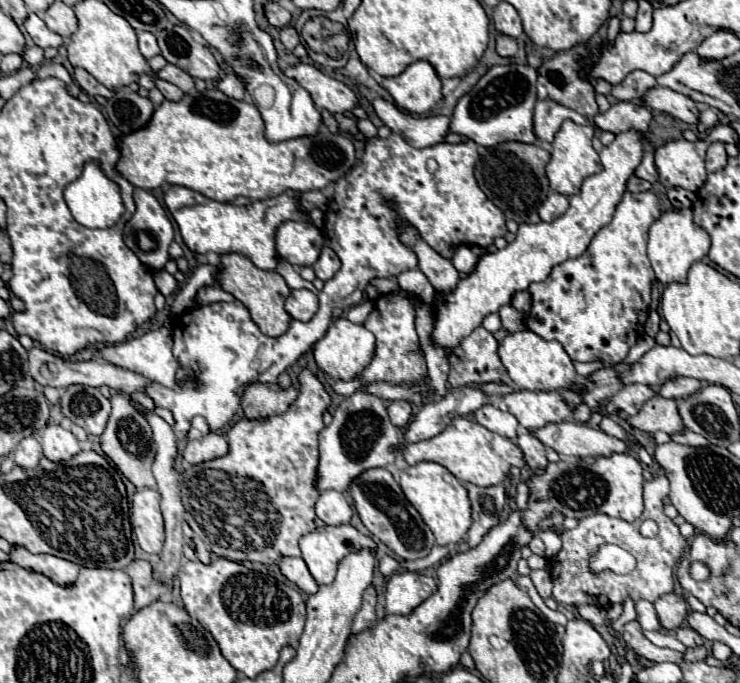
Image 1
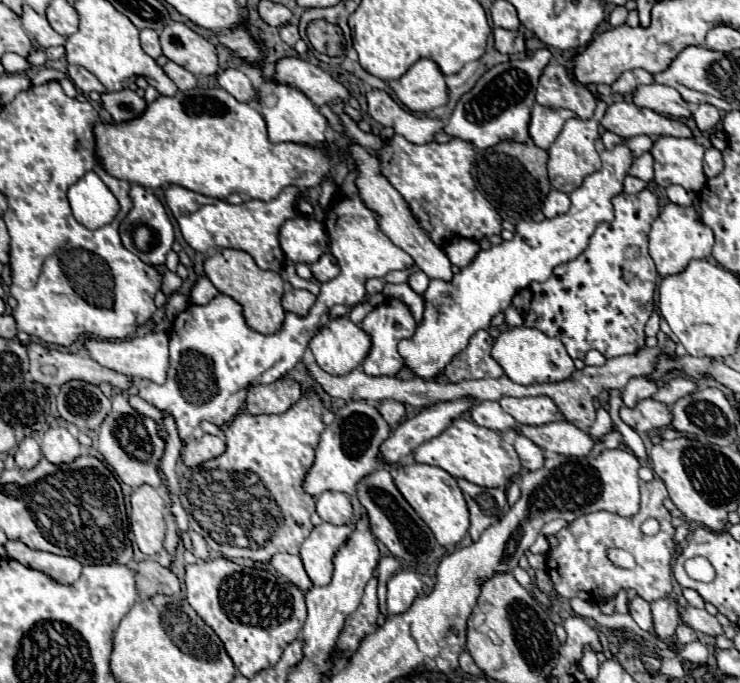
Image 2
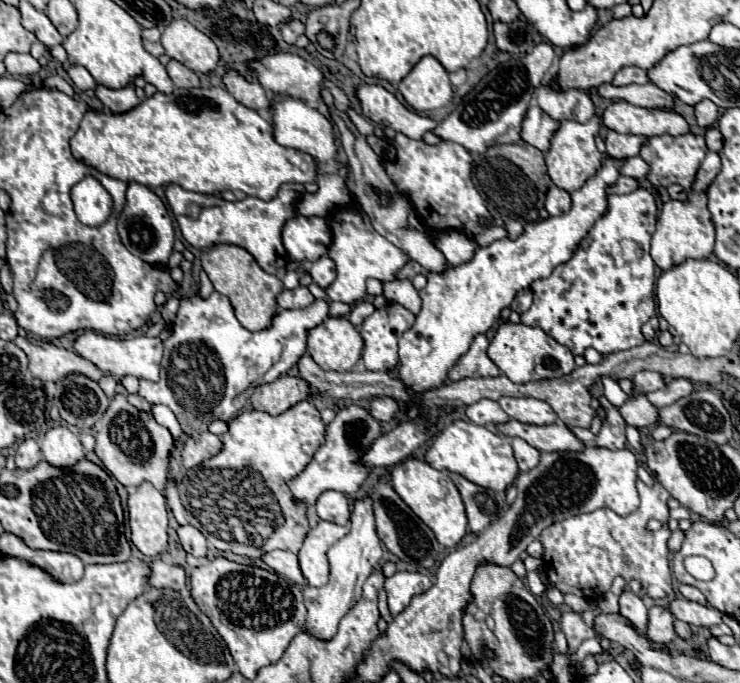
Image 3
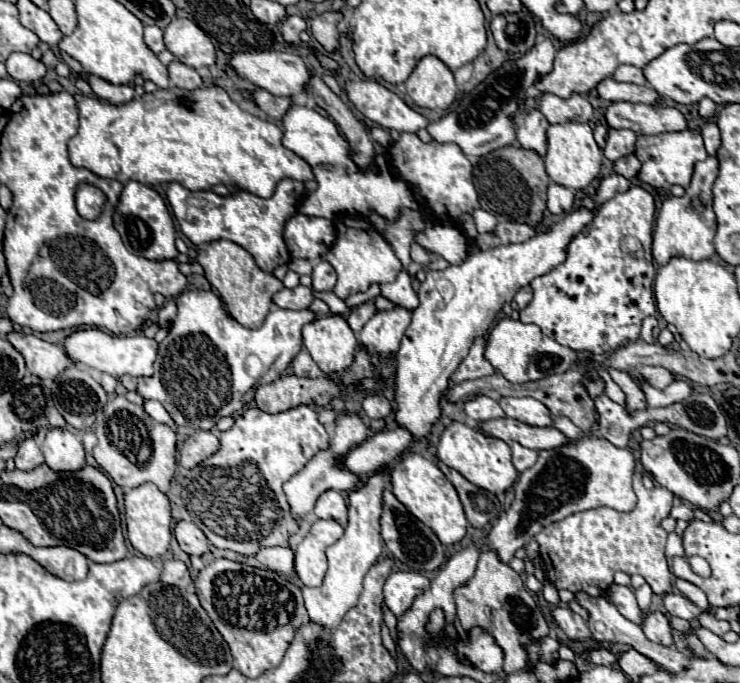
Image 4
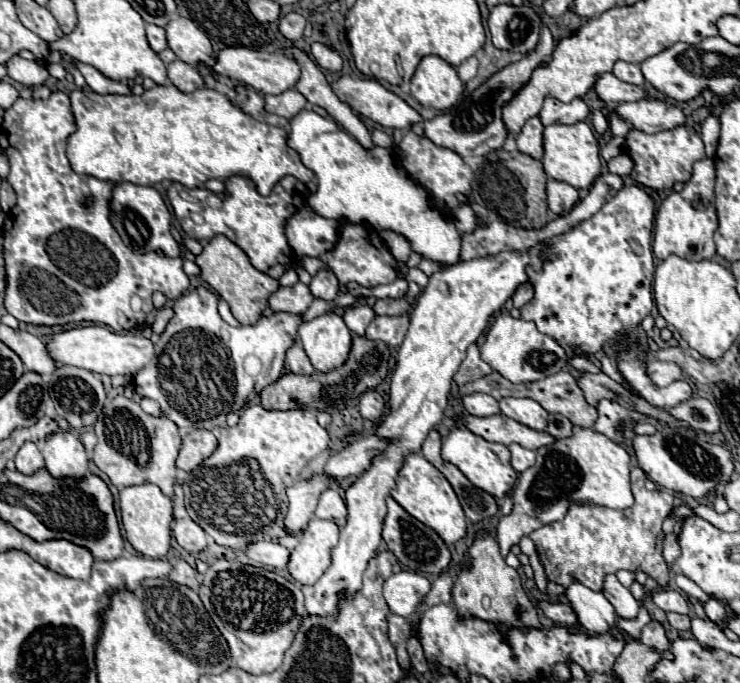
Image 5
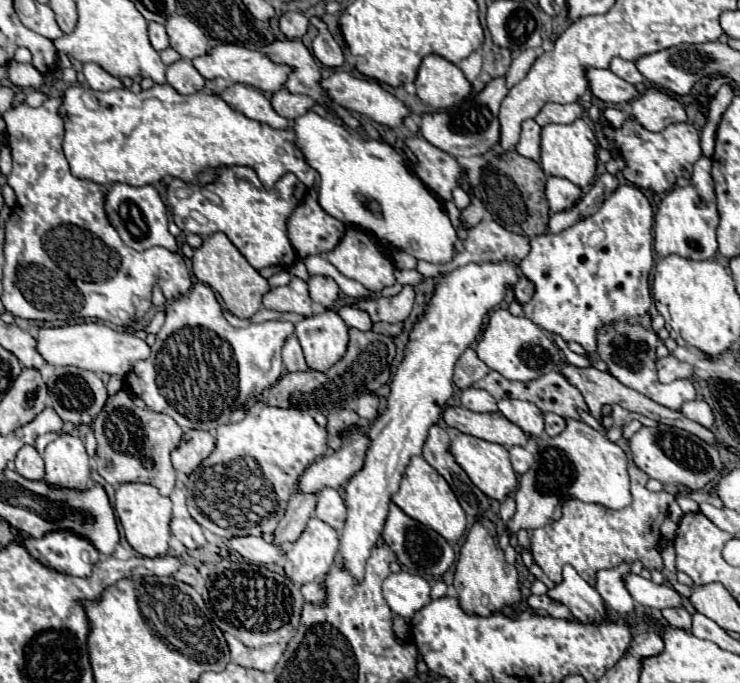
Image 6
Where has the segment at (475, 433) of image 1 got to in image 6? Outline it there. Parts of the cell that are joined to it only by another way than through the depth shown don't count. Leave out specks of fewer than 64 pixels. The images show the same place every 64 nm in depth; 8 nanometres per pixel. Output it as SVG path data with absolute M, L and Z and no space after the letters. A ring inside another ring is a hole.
M458 434L452 444L450 444L450 452L454 454L456 462L464 468L464 472L468 474L468 478L490 498L490 500L498 500L502 502L506 496L510 496L516 486L518 486L518 476L512 470L510 464L510 456L508 450L500 444L492 444L474 436L466 436L466 434Z

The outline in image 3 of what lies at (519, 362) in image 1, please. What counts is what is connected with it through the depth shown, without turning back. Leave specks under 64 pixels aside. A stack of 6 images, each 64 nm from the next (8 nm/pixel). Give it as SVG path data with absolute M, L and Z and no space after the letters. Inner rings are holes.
M504 322L496 330L490 346L488 346L490 360L516 384L532 382L532 380L544 380L544 378L558 378L564 374L570 374L574 370L574 354L558 344L554 338L546 336L536 326L524 326L524 324L512 324Z

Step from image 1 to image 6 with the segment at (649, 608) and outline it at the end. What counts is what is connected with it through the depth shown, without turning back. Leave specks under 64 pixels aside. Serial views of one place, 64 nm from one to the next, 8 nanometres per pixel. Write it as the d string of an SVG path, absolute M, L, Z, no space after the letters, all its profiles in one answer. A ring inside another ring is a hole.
M622 562L616 568L598 570L596 576L594 588L616 614L630 614L634 610L634 600L622 582L622 576L630 569L629 564Z

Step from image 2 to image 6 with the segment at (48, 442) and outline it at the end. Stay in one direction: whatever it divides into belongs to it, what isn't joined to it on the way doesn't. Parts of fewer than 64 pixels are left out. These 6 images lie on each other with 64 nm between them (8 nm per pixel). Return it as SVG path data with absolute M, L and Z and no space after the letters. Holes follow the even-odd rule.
M62 434L44 450L46 484L60 488L86 490L90 482L90 458L84 450L84 440L72 434Z

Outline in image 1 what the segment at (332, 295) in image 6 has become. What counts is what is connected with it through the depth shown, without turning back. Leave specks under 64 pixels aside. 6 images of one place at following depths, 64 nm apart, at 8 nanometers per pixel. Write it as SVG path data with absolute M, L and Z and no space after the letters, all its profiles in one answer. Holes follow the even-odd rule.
M324 248L322 252L320 252L320 258L318 258L318 262L312 266L314 268L314 272L316 272L316 278L320 278L320 280L330 280L338 270L340 270L340 260L338 260L338 256L334 254L334 250L332 248Z

